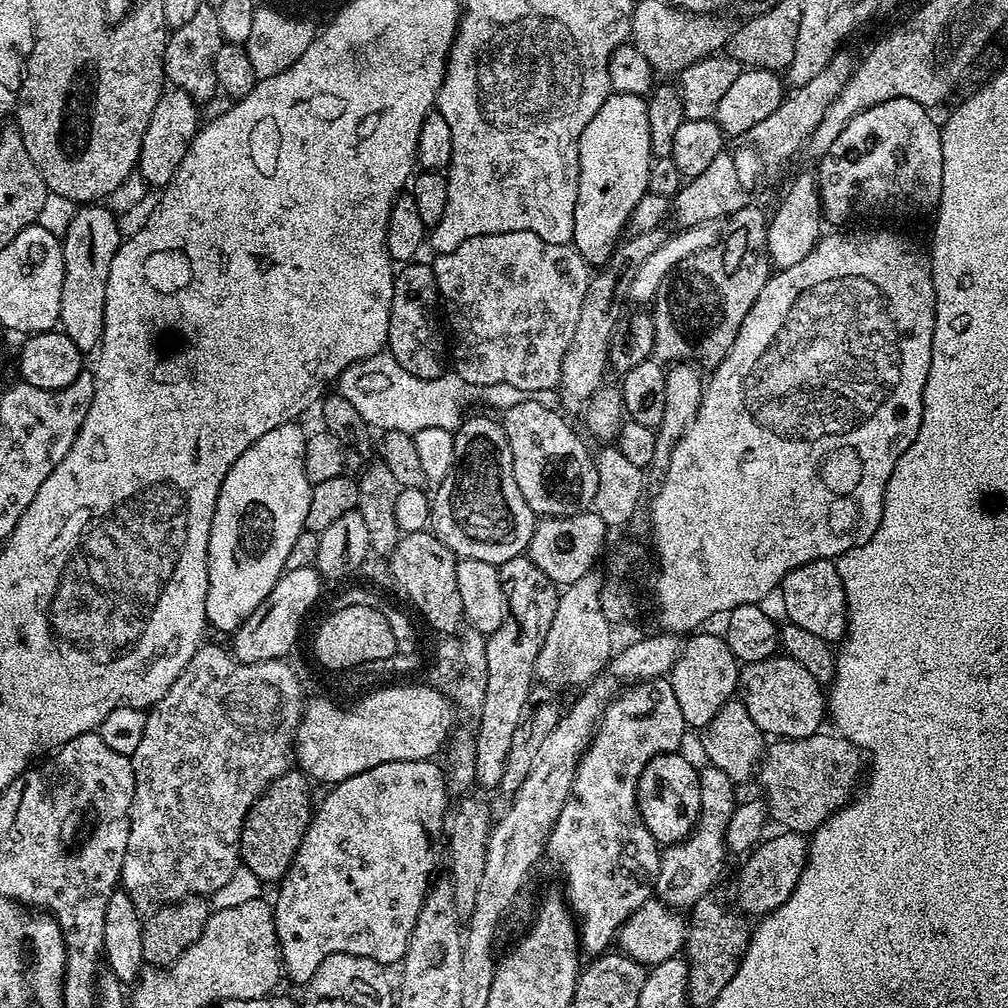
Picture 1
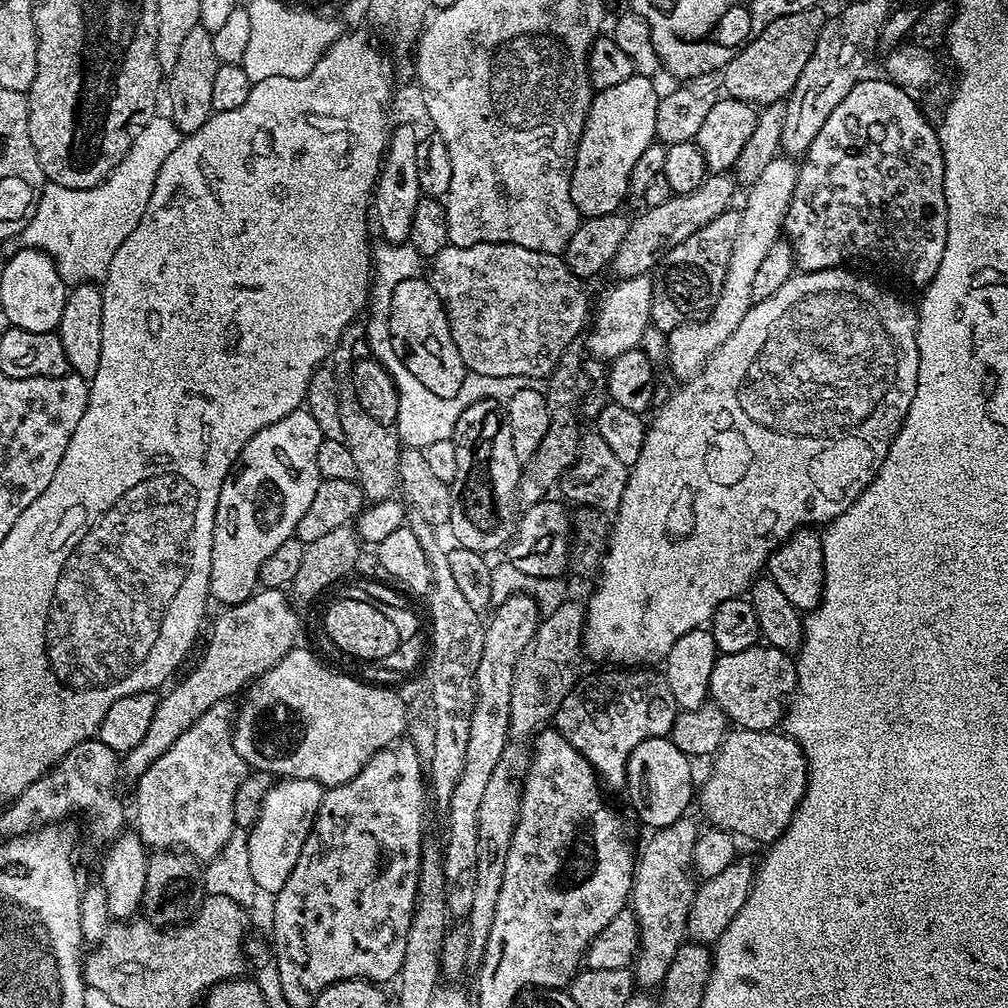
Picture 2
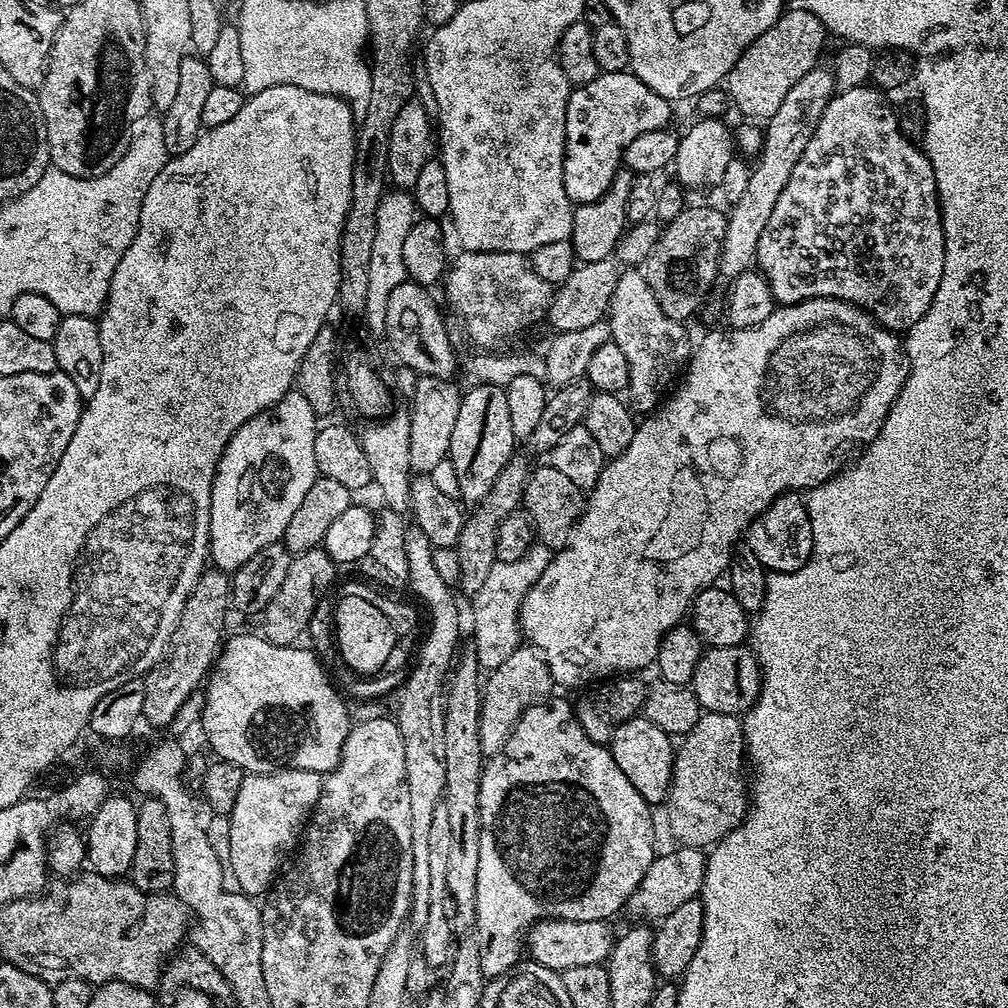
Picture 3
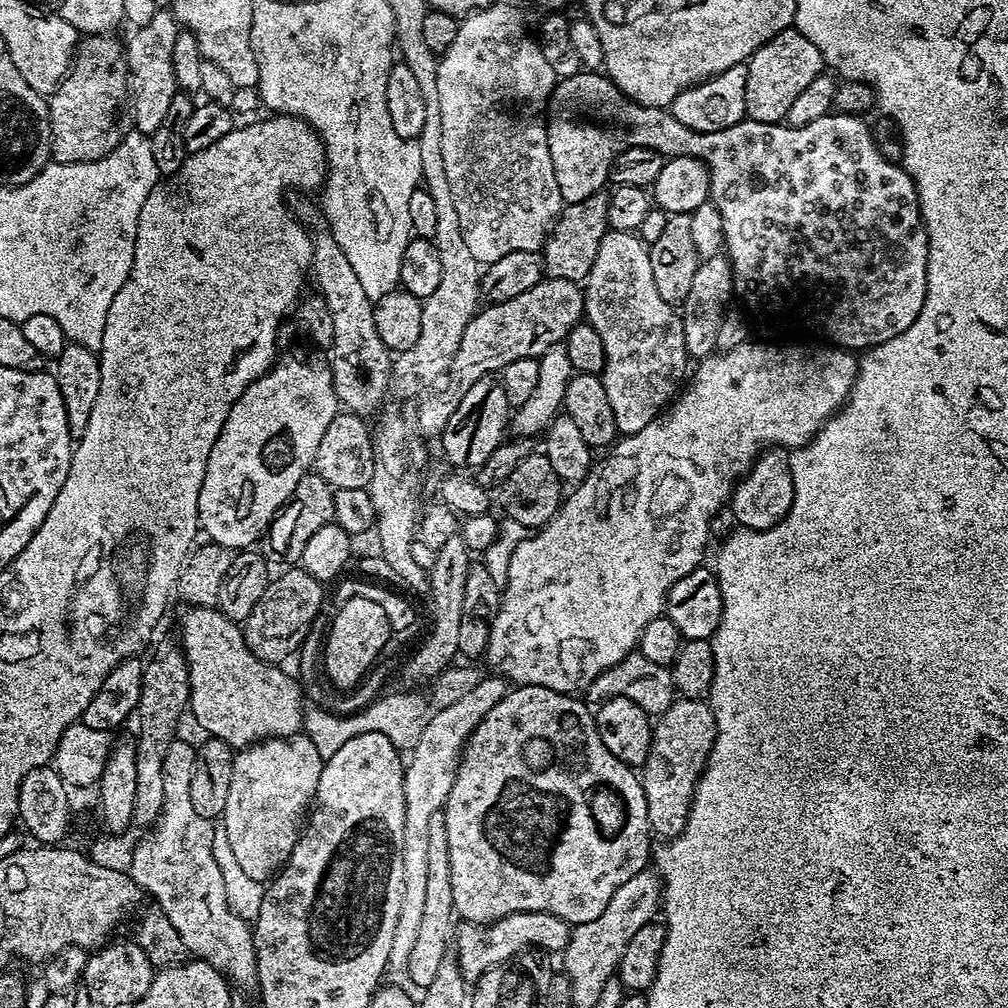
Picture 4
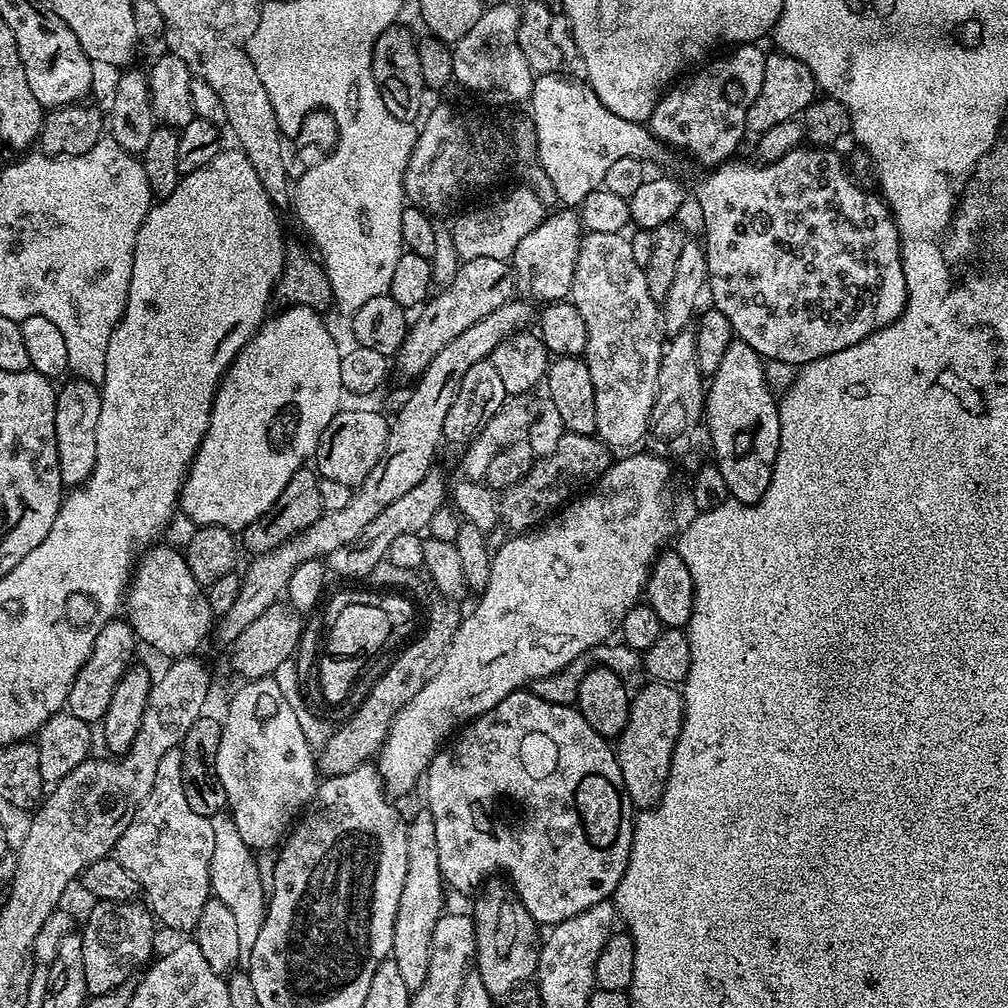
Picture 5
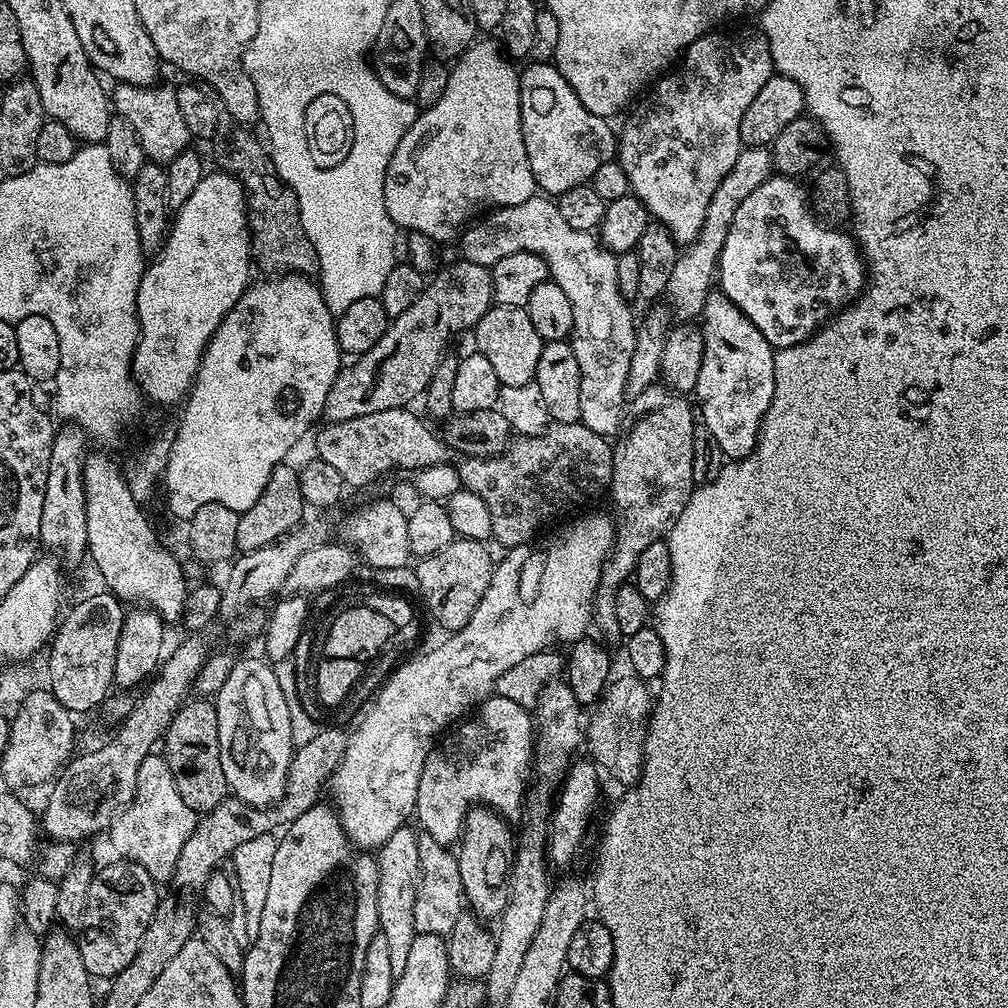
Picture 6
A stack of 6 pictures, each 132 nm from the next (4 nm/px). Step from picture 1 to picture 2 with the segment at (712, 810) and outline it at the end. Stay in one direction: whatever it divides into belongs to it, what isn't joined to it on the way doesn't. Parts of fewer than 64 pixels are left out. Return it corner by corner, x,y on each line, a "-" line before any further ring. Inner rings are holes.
684,815
681,820
674,822
665,828
655,829
652,836
644,844
643,852
639,855
636,875
632,881
632,895
630,897
630,910
636,916
638,930
640,931
640,949
636,951
634,961
634,980
641,989
652,990
657,986
663,985
666,974
670,970
670,962
674,962
674,954
678,954
680,945
685,943
686,933
688,931
688,915
692,899
696,896
698,887
697,881
692,881
693,863
692,855
696,840
702,833
701,826
691,820
691,815

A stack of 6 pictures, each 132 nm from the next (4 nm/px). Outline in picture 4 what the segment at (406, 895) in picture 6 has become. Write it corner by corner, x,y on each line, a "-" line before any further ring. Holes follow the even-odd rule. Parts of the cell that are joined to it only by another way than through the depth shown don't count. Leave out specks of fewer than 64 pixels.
443,811
430,818
428,858
428,885
426,886
426,907
418,935
414,941
408,963
407,979
410,978
420,990
430,986
437,977
438,966
442,958
450,952
454,940
454,889
450,886
450,842
446,840
446,818

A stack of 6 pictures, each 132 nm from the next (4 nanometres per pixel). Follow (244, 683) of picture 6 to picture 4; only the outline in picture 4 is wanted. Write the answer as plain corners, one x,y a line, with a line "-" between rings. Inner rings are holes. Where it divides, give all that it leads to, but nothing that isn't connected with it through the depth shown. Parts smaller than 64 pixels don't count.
297,734
291,738
261,739
237,751
232,761
234,774
230,778
230,794
226,797
226,810
222,817
227,837
230,838
230,850
234,850
235,859
248,877
268,882
284,867
298,842
306,820
305,812
313,803
324,761
321,760
318,750
314,750
314,742
310,742
306,734

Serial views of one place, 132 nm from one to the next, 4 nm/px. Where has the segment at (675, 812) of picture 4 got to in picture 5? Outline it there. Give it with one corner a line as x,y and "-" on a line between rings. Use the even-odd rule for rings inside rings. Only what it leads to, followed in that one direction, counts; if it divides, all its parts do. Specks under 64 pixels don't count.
648,682
640,693
631,697
628,706
628,721
619,736
614,740
614,751
618,758
618,766
622,770
622,782
626,782
626,790
632,799
632,807
636,810
647,810
656,805
664,793
664,783
670,774
670,762
674,754
674,746
678,742
678,734
684,721
684,698
679,687

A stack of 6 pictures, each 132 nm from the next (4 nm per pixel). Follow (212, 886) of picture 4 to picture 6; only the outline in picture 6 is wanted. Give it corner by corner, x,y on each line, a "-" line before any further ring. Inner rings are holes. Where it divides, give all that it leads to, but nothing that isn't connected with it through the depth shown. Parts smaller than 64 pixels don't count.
153,754
138,766
134,798
123,812
117,812
116,819
106,830
106,837
117,857
146,866
150,878
168,882
176,868
178,854
182,854
182,846
186,846
186,838
194,834
197,819
197,813
182,802
182,794
178,794
178,786
174,786
174,774
170,774
170,766
163,755

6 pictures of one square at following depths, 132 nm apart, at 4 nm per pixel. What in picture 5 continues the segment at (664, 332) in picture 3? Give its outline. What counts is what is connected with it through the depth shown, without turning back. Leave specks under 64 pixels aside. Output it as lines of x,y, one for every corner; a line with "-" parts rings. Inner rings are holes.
589,232
581,239
580,253
577,256
577,269
574,270
572,290
570,293
570,303
576,307
578,314
582,314
582,322
586,322
586,338
588,341
586,342
586,350
584,351
583,359
588,361
590,382
594,382
594,406
598,410
595,435
603,440
604,443
608,445
609,449
635,449
637,445
639,445
636,443
638,443
643,436
645,439
650,432
652,407
654,406
656,387
658,386
658,366
660,365
660,359
664,353
665,341
663,339
660,340
660,336
662,337
661,309
658,307
658,302
650,294
650,286
646,286
644,265
634,262
634,250
630,250
630,239
627,235
618,232

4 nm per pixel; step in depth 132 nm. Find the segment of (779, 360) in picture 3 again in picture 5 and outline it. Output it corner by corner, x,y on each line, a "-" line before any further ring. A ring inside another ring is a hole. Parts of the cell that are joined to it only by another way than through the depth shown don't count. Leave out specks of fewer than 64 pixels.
636,450
625,455
628,456
625,460
617,459
612,467
601,475
595,485
596,492
589,491
587,494
573,499
559,509
558,514
553,515
539,530
529,530
523,534
513,535
508,538
512,540
506,541
500,549
496,548
491,553
490,578
479,597
481,600
473,606
469,616
467,613
461,619
452,644
444,651
438,667
429,675
422,690
418,690
418,694
414,694
414,698
410,698
410,702
406,702
406,706
400,708
399,714
392,720
388,736
384,739
384,745
380,747
378,753
380,777
384,780
385,789
393,797
404,796
419,780
421,783
422,777
428,771
428,763
432,761
438,749
445,743
444,736
451,737
461,726
467,725
476,717
486,714
494,706
498,706
498,702
502,702
502,698
506,698
512,692
519,692
525,686
531,685
532,681
552,676
555,672
570,666
570,662
574,662
574,658
578,658
583,651
611,641
617,631
620,619
643,597
644,588
648,584
648,570
656,561
658,553
665,547
664,539
668,536
668,504
664,501
664,483
671,478
672,468
668,465
671,463
663,455
653,454
648,450
640,451

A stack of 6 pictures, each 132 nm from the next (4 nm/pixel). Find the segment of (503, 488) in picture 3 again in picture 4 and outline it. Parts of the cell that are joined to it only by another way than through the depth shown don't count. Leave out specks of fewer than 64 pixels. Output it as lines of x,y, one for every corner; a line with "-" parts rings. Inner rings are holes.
456,535
449,538
446,546
436,549
437,558
429,570
427,595
432,595
432,629
420,644
420,649
404,664
404,676
408,680
420,680
423,676
435,678
457,659
459,653
458,628
462,624
462,598
470,565
470,553
464,539

